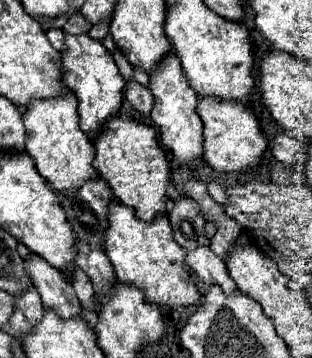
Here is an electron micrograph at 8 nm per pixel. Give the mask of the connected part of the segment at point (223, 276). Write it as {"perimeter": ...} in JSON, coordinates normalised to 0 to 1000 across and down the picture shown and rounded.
{"perimeter":[[[641,687],[615,704],[603,704],[596,715],[596,737],[628,760],[628,771],[660,788],[667,799],[673,793],[692,793],[718,810],[718,821],[750,821],[763,804],[750,793],[750,782],[737,777],[731,754],[724,754],[724,737],[718,726],[705,726],[673,693],[660,687]]]}

